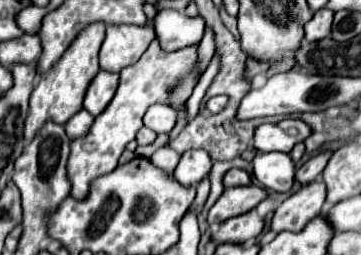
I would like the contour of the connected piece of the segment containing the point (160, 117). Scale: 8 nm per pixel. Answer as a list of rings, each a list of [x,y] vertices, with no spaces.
[[[152,105],[144,115],[144,125],[154,133],[170,133],[176,127],[178,113],[168,105]]]

